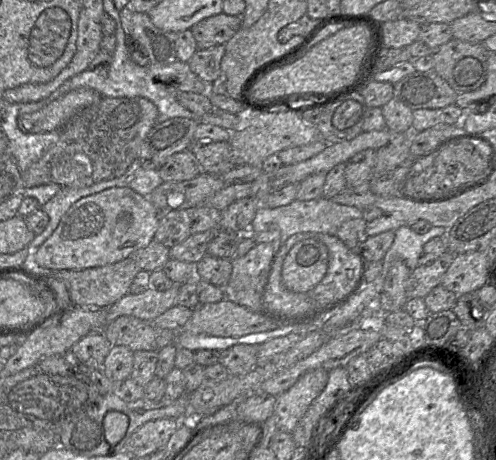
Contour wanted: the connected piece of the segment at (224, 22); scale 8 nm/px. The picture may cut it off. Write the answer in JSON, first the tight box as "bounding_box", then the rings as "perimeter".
{"bounding_box":[191,13,241,49],"perimeter":[[[223,13],[203,19],[195,24],[191,33],[198,49],[225,45],[241,27],[241,17]]]}

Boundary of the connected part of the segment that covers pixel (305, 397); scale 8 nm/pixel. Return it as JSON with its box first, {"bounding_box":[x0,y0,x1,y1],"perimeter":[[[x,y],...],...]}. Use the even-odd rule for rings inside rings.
{"bounding_box":[274,370,329,433],"perimeter":[[[311,370],[276,398],[274,414],[278,430],[292,433],[309,406],[326,387],[328,378],[329,371]]]}

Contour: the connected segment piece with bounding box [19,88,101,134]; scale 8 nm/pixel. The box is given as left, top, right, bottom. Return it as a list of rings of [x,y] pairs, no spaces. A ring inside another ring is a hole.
[[[90,88],[71,91],[44,108],[19,117],[19,128],[27,133],[58,131],[79,111],[96,104],[99,94]]]

